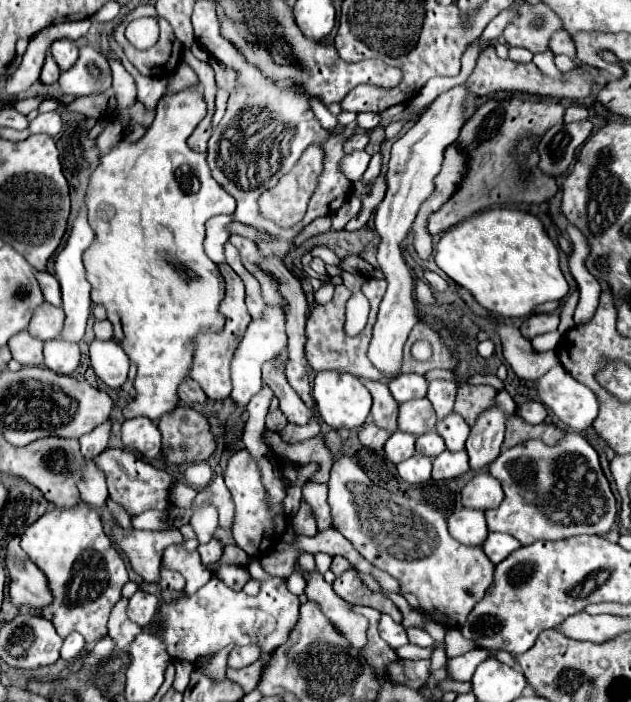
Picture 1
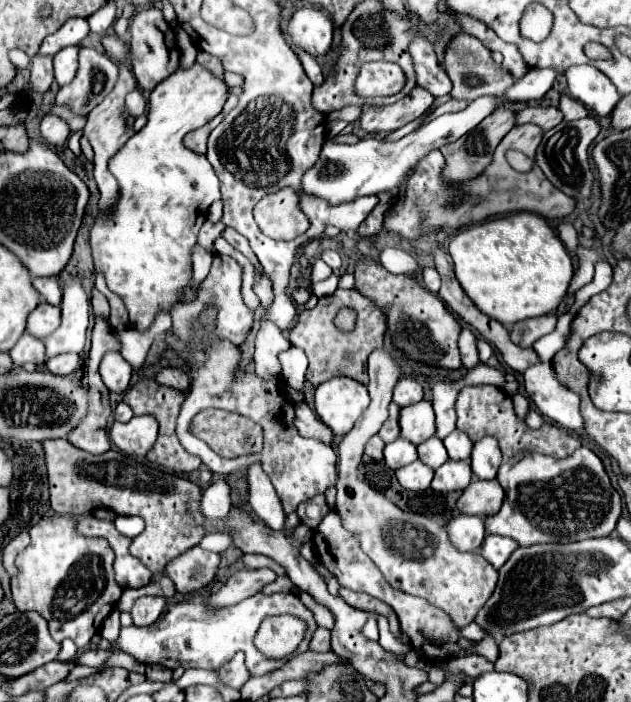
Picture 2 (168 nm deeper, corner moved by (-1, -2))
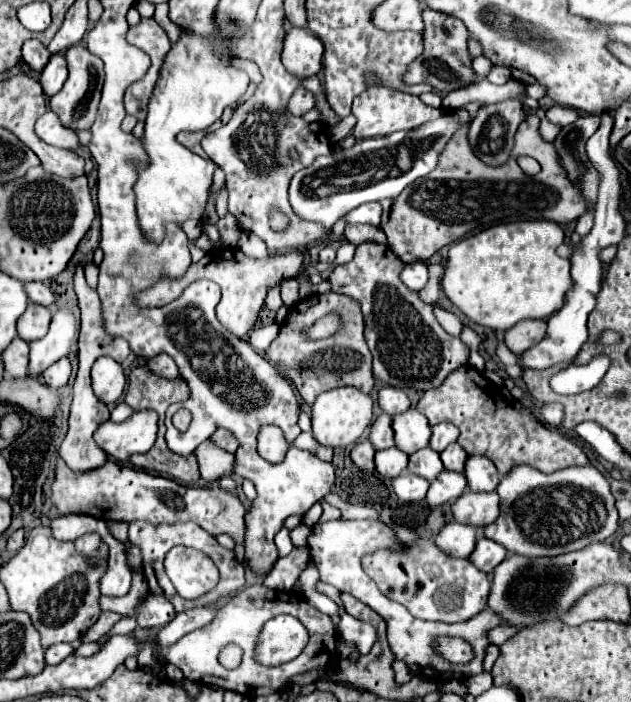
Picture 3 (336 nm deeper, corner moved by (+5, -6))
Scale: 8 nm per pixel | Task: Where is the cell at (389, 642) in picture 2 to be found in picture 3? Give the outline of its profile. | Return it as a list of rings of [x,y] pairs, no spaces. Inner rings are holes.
[[[347,613],[341,615],[339,625],[337,625],[337,631],[339,631],[339,635],[343,639],[357,643],[359,653],[369,653],[371,647],[373,647],[373,643],[375,643],[375,637],[377,637],[375,635],[377,629],[371,623],[359,621],[359,619],[355,619],[355,617],[347,615]]]

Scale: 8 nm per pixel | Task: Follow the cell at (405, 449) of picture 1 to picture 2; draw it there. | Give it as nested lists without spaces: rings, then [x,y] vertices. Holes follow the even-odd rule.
[[[395,439],[393,443],[385,445],[385,465],[389,469],[399,469],[405,467],[409,463],[413,463],[417,459],[417,449],[413,443],[405,441],[405,439]]]

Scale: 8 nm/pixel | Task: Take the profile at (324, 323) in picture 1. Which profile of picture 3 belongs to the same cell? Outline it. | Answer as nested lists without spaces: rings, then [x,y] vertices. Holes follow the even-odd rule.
[[[333,291],[323,293],[323,295],[315,293],[299,301],[291,309],[289,317],[281,323],[281,331],[275,337],[275,341],[269,345],[267,355],[269,355],[269,361],[275,361],[283,369],[283,375],[295,383],[299,395],[303,397],[307,405],[311,405],[319,393],[335,389],[335,387],[353,385],[363,393],[371,393],[375,385],[373,371],[371,371],[371,353],[363,337],[361,309],[347,295],[339,295]],[[333,311],[337,311],[343,319],[341,333],[335,333],[333,337],[327,337],[327,339],[317,339],[317,341],[307,339],[305,331],[313,327],[315,321],[319,321],[321,317]]]

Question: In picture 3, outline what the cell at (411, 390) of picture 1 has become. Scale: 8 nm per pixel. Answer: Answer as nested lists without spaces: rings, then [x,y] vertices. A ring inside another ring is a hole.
[[[383,387],[379,391],[379,407],[389,415],[403,413],[409,409],[409,405],[411,405],[409,397],[399,387]]]

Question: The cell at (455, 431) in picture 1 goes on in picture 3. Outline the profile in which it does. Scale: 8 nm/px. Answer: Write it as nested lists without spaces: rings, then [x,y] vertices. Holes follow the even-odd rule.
[[[451,443],[445,451],[441,451],[441,461],[443,461],[445,469],[449,469],[449,471],[463,471],[465,459],[467,459],[467,453],[463,451],[463,447],[459,443]]]

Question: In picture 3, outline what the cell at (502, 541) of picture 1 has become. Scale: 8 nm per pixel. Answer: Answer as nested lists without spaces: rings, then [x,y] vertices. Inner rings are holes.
[[[481,537],[479,541],[477,541],[477,545],[475,545],[475,551],[471,553],[471,563],[477,567],[477,569],[481,569],[483,573],[491,573],[493,571],[493,567],[497,565],[497,563],[501,563],[501,559],[505,559],[507,557],[507,549],[505,547],[501,547],[499,543],[495,543],[495,541],[491,541],[491,539],[485,539],[485,537]]]

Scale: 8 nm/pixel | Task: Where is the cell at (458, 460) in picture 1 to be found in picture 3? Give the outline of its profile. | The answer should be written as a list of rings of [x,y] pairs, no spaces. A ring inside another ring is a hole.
[[[443,471],[435,481],[431,481],[431,487],[427,491],[427,503],[435,507],[447,501],[455,501],[465,489],[467,489],[467,479],[463,473]]]

